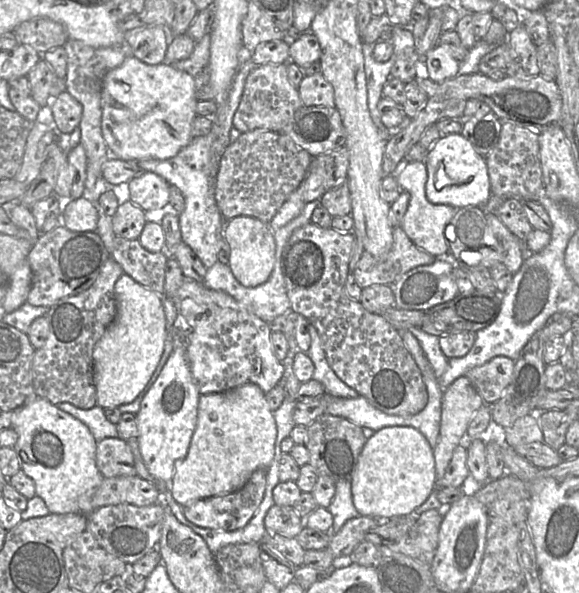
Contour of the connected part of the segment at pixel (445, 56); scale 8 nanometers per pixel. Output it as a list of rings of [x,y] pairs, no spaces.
[[[438,44],[427,52],[424,61],[424,74],[430,80],[441,84],[459,74],[460,62],[452,55],[448,45]]]

